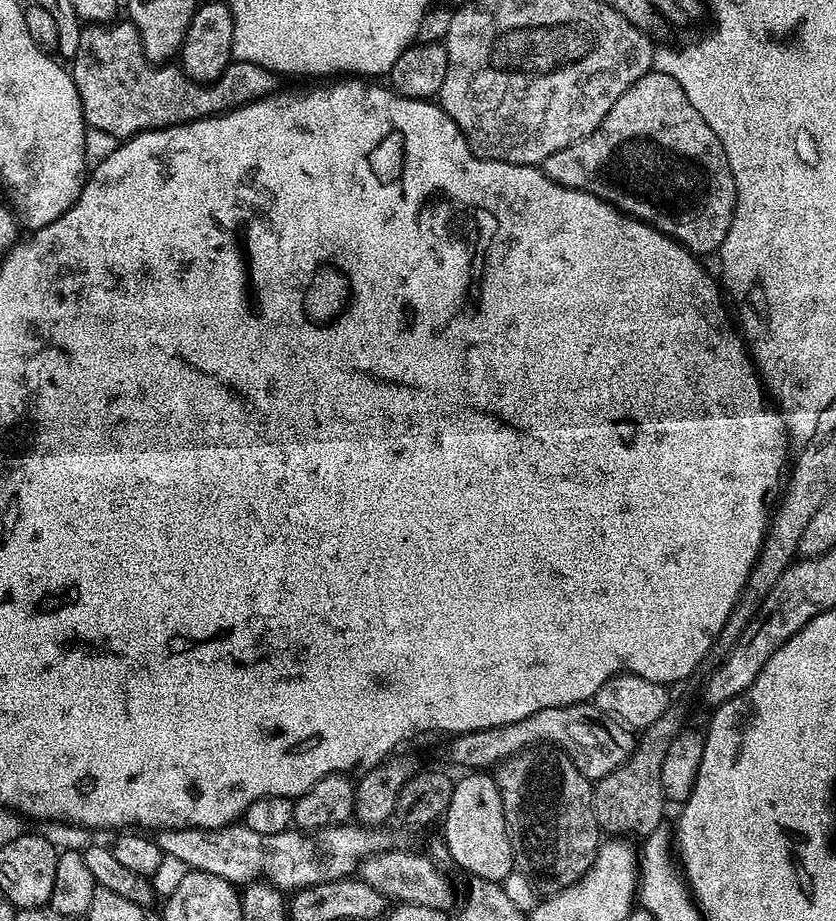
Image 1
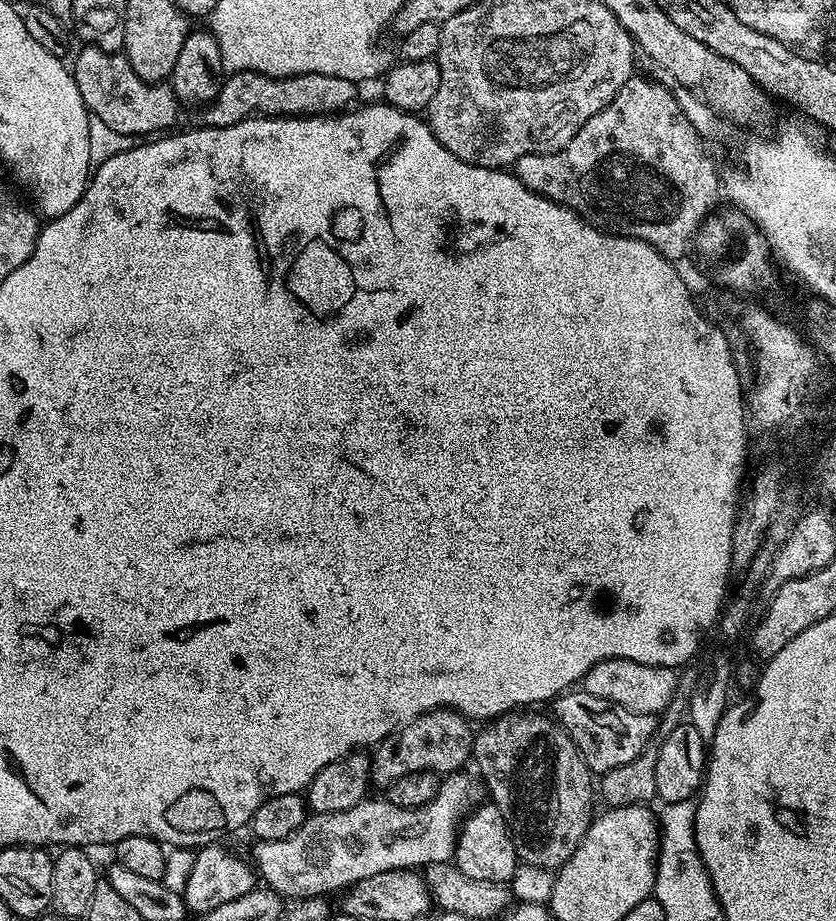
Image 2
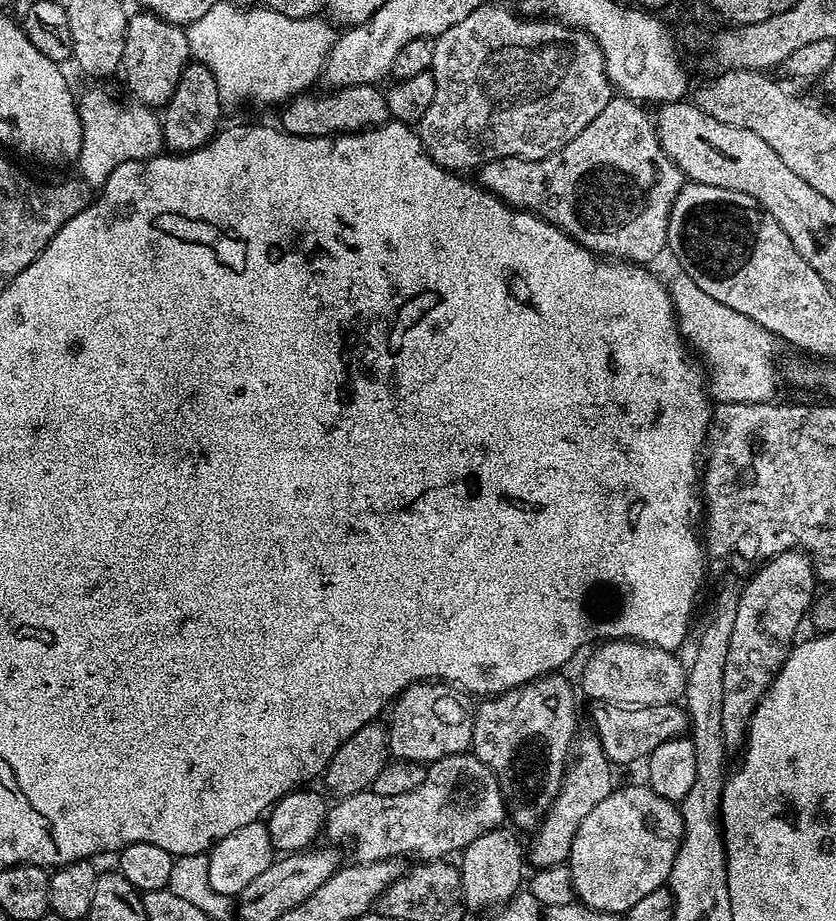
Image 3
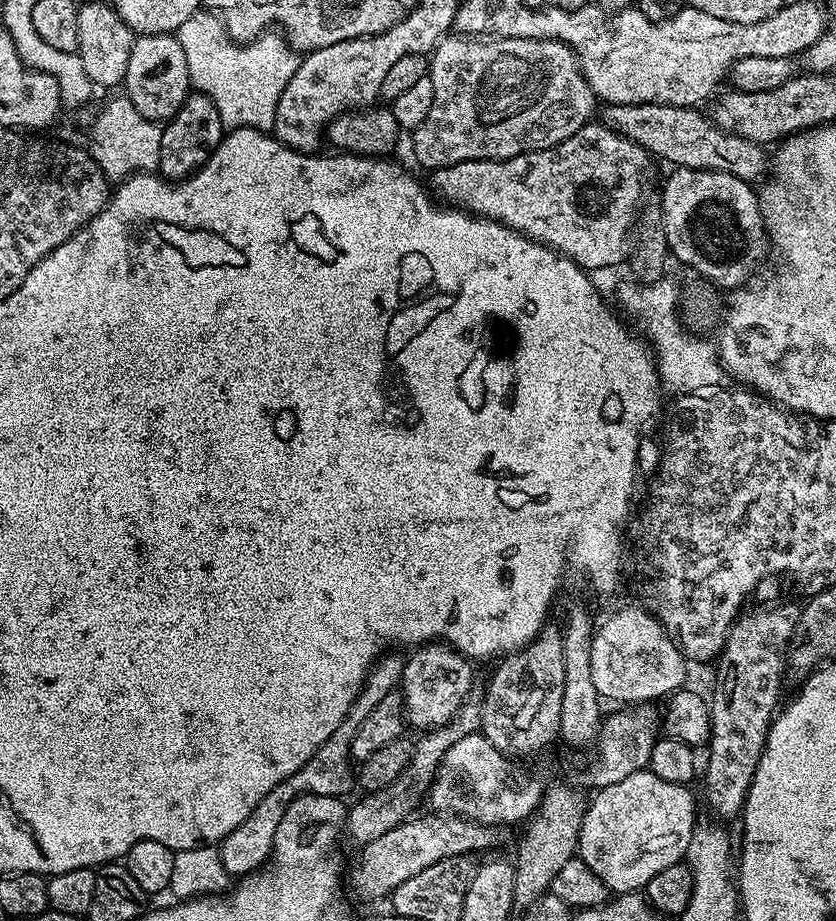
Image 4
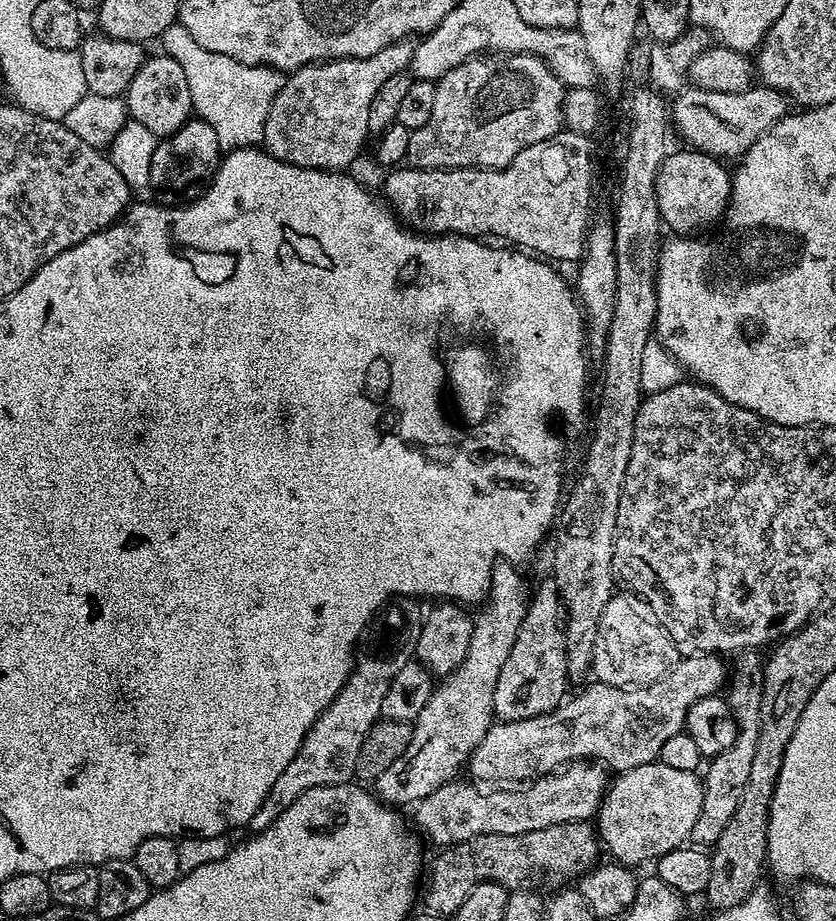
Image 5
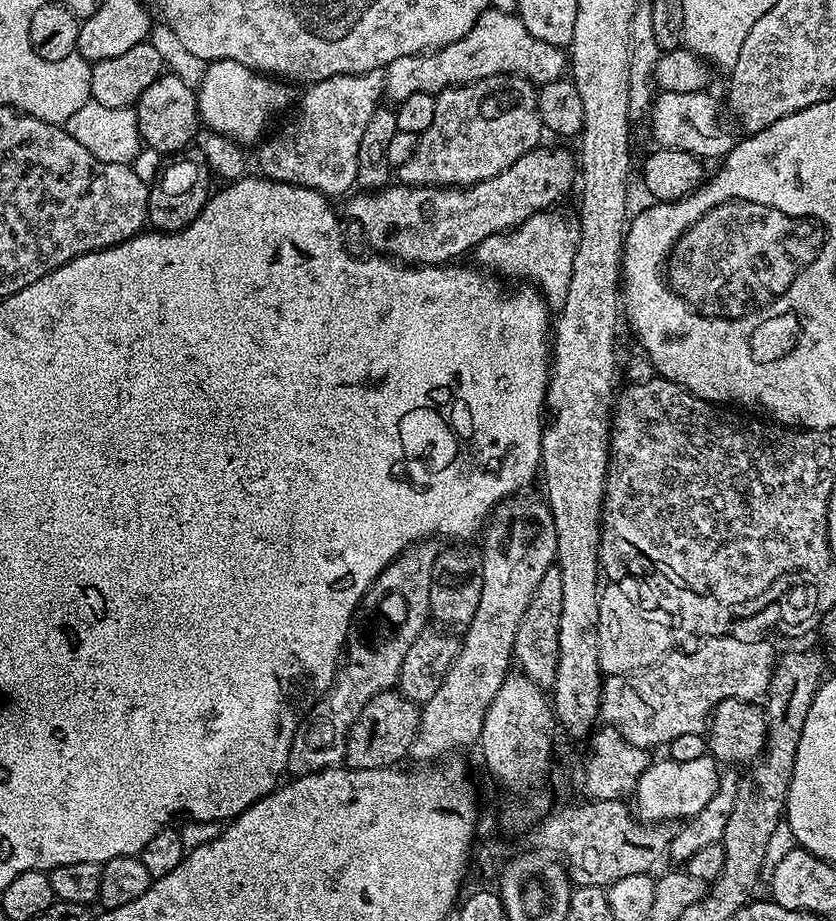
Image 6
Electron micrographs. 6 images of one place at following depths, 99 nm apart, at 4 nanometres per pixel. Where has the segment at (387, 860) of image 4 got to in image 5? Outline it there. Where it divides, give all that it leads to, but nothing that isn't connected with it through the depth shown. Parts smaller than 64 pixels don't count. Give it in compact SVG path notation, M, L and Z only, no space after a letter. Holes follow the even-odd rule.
M588 762L567 765L551 776L540 776L525 783L523 787L500 786L497 792L483 792L480 789L483 787L457 778L438 786L434 794L415 805L416 824L420 827L419 835L425 841L440 844L436 846L451 846L486 834L530 834L530 830L546 830L555 824L579 824L591 821L600 811L609 783L609 773Z

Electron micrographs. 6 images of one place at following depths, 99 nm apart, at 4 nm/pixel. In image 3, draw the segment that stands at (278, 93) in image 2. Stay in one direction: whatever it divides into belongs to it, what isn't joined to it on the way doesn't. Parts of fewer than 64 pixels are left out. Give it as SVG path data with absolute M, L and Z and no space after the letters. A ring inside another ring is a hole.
M359 84L324 90L321 96L301 94L292 97L279 109L279 127L292 136L335 136L364 132L389 123L388 97L374 84Z

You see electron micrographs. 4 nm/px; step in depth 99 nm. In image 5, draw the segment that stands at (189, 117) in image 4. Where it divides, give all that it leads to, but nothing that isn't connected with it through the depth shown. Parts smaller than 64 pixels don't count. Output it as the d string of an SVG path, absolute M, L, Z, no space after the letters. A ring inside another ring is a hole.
M193 118L183 124L174 134L163 137L157 143L150 166L151 187L156 187L155 199L165 206L176 206L181 202L191 202L204 195L204 189L211 184L216 172L220 169L222 149L218 142L218 134L214 134L214 126L210 122Z

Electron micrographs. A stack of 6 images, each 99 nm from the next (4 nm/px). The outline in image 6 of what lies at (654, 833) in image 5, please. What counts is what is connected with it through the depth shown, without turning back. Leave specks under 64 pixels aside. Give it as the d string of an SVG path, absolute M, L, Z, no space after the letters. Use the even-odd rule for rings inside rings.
M711 754L694 758L691 762L674 762L667 758L649 763L642 778L636 783L634 793L635 811L645 822L687 822L697 816L714 798L720 788L721 765Z

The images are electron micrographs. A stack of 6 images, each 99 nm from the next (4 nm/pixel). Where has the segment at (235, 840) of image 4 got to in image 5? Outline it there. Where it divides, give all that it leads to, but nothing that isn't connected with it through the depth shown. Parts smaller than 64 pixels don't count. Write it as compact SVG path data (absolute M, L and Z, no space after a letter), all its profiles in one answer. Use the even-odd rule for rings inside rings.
M404 598L399 602L401 604L389 603L383 613L384 624L389 628L388 641L384 644L388 652L361 651L355 657L352 672L346 678L342 690L338 690L334 702L330 702L330 706L322 710L314 726L310 726L298 754L294 754L290 766L286 766L286 770L278 774L274 786L270 786L270 794L266 794L262 806L258 806L258 814L250 818L247 827L253 833L269 828L274 818L278 818L278 814L282 814L282 810L290 806L290 802L306 794L306 790L314 790L314 786L353 783L362 742L366 742L366 734L381 719L382 698L386 698L386 690L390 690L390 682L394 682L394 674L398 674L402 666L409 664L414 652L413 645L420 633L422 608L420 612L419 606L416 605L419 603L412 598Z

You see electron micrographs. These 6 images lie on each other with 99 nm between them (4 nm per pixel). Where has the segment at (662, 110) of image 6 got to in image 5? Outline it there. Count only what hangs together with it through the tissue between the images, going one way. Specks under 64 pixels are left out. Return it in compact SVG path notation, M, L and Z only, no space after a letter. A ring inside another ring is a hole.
M753 86L738 94L718 94L714 90L689 87L673 100L676 101L670 104L670 120L675 131L677 128L681 138L688 143L685 145L717 158L743 156L754 142L758 142L758 138L762 138L762 134L766 134L766 130L770 130L770 126L790 112L789 101L781 92L763 86Z

